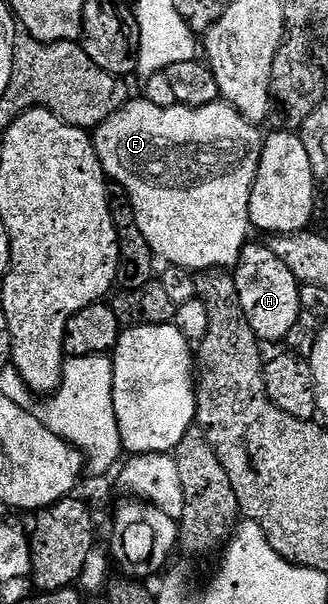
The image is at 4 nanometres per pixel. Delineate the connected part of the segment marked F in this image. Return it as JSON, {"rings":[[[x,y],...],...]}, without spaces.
{"rings":[[[137,97],[99,124],[91,138],[106,176],[127,193],[139,233],[147,237],[154,256],[158,260],[166,259],[164,262],[174,267],[204,273],[236,267],[239,253],[250,242],[251,189],[265,148],[261,130],[224,101],[202,107],[160,107]]]}

